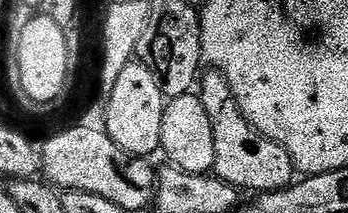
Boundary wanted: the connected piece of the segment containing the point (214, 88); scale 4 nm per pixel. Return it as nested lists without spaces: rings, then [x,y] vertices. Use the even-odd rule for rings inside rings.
[[[216,71],[207,73],[200,78],[199,96],[201,109],[209,116],[209,129],[213,132],[213,137],[211,136],[212,172],[242,191],[248,191],[248,189],[272,191],[286,189],[287,186],[294,184],[294,157],[279,142],[271,140],[270,137],[265,136],[264,133],[258,133],[253,128],[253,124],[242,115],[224,75]]]

